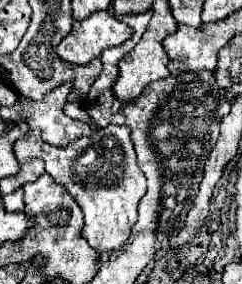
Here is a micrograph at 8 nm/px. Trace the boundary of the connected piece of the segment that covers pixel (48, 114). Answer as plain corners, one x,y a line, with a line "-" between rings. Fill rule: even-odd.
64,83
56,87
54,91
50,91
42,101
32,101
32,105
28,103
26,115
18,117
16,121
30,119
32,127
42,127
42,141
56,147
70,145
78,137
88,137
92,129
84,121
70,119
62,111
70,89
72,85

